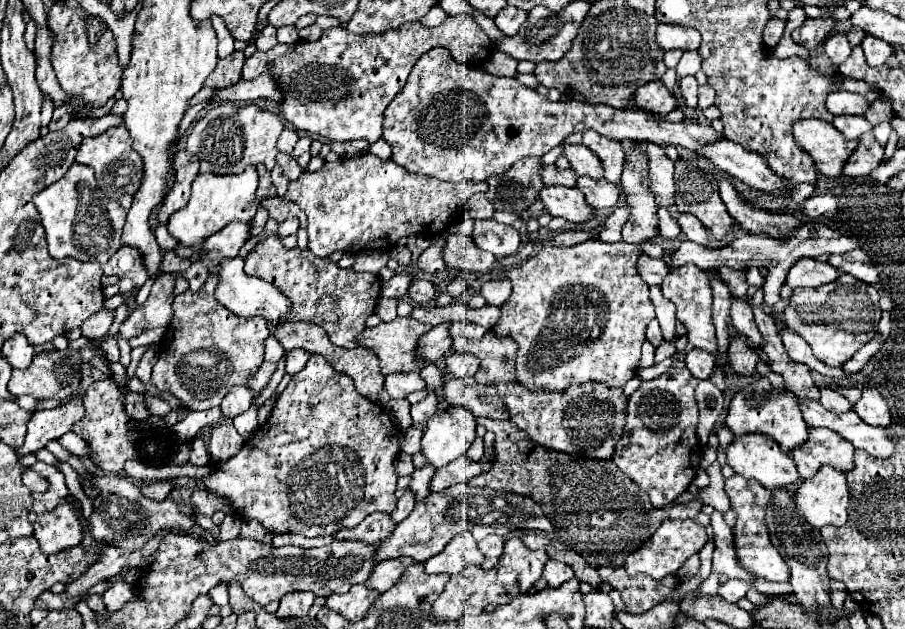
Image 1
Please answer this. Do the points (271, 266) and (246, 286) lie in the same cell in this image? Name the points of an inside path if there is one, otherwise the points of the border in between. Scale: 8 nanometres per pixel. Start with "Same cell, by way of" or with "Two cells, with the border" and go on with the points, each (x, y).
Two cells, with the border (245, 259), (244, 271), (246, 275), (264, 279), (264, 281), (277, 287), (290, 300), (291, 311), (289, 314), (284, 315), (284, 321)

